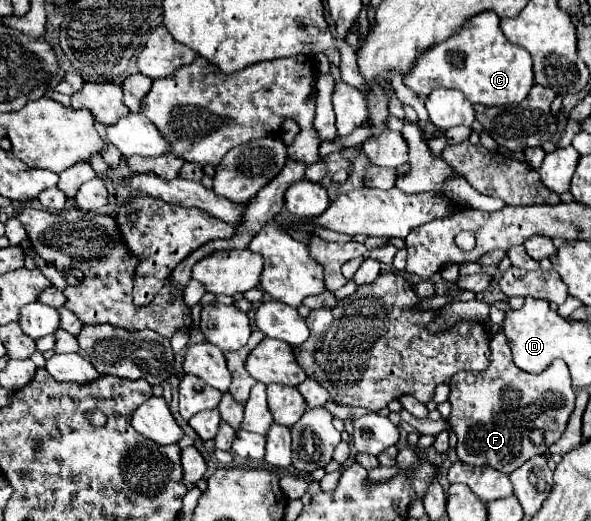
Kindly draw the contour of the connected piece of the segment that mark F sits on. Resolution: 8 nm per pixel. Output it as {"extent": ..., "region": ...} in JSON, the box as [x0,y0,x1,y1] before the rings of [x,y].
{"extent":[449,333,575,473],"region":[[[503,333],[491,339],[491,357],[485,371],[459,371],[451,379],[451,415],[449,425],[457,435],[457,457],[467,465],[489,465],[503,473],[513,473],[535,455],[545,455],[547,449],[563,435],[569,415],[575,407],[575,391],[565,361],[555,359],[543,373],[523,373],[511,359],[511,349]]]}

